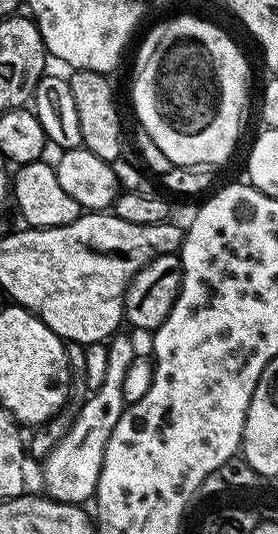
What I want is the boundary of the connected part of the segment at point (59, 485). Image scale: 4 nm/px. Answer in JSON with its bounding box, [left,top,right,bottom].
[41,333,138,505]

